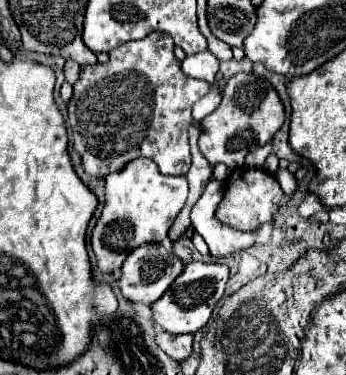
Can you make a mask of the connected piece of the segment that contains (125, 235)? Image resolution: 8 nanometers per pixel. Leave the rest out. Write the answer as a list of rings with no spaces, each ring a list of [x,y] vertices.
[[[131,160],[123,170],[113,172],[105,178],[107,200],[91,234],[91,248],[97,256],[99,270],[119,270],[135,248],[151,242],[163,242],[167,232],[187,200],[187,178],[185,176],[163,176],[159,168],[147,160]]]

